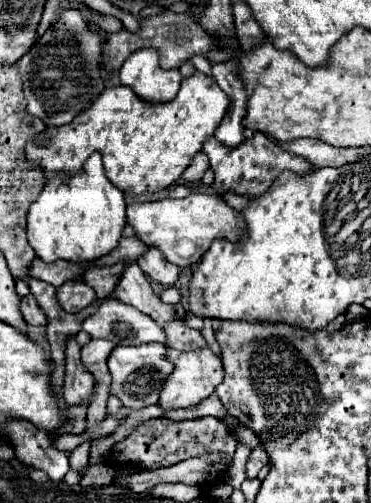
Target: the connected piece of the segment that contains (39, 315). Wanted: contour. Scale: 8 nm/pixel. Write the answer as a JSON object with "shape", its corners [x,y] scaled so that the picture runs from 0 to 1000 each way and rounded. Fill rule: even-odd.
{"shape":[[[78,584],[67,592],[57,592],[57,624],[67,632],[73,644],[89,644],[89,648],[127,648],[127,628],[121,620],[105,612],[100,596]]]}

